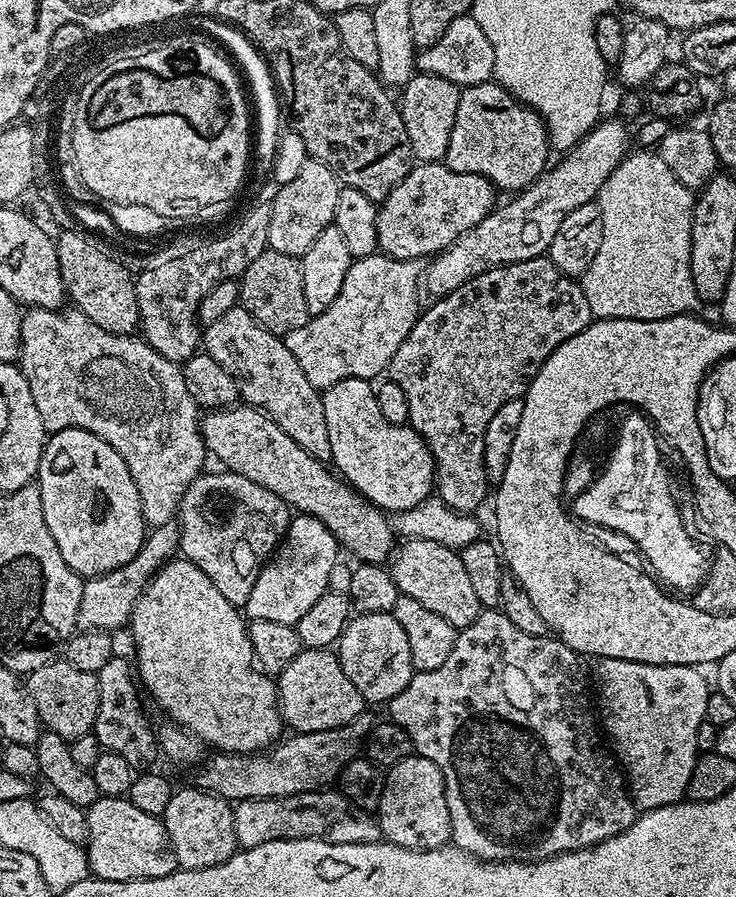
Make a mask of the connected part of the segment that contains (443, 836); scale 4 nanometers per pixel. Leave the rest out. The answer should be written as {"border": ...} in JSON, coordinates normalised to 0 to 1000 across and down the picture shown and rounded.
{"border":[[[561,841],[526,857],[514,902],[514,918],[518,933],[526,940],[548,945],[584,948],[610,940],[614,922],[611,903],[606,899],[606,876],[601,858],[595,858],[584,845]]]}

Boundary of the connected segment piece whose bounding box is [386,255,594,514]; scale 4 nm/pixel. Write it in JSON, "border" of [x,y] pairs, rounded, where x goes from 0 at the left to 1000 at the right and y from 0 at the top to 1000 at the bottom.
{"border":[[[743,284],[720,288],[715,292],[685,294],[679,299],[660,301],[655,305],[639,310],[628,319],[622,319],[622,323],[596,331],[591,337],[587,337],[583,343],[580,340],[572,347],[564,363],[557,368],[557,372],[552,372],[546,386],[541,386],[541,390],[535,390],[535,399],[527,406],[524,415],[530,423],[541,426],[541,430],[546,430],[546,436],[552,439],[552,449],[557,452],[554,473],[580,493],[582,501],[587,503],[587,509],[592,516],[590,548],[591,552],[598,554],[601,560],[606,560],[606,564],[611,564],[624,571],[641,573],[648,570],[645,566],[662,553],[664,556],[666,541],[660,533],[658,512],[655,511],[660,470],[666,470],[666,466],[671,466],[671,462],[685,449],[708,445],[712,438],[717,436],[719,430],[726,426],[731,412],[736,412],[742,399],[747,399],[747,395],[753,395],[753,390],[758,390],[758,386],[764,386],[764,381],[769,381],[774,377],[780,377],[780,372],[796,368],[796,363],[803,361],[806,356],[802,337],[796,337],[796,328],[792,320],[779,309],[764,305],[758,301],[758,297],[753,297],[753,292],[745,289]]]}

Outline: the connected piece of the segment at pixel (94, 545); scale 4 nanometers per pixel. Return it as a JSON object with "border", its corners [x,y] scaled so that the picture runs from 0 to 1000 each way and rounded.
{"border":[[[91,477],[64,487],[54,512],[52,543],[57,555],[57,573],[63,577],[63,586],[68,586],[68,595],[73,595],[79,614],[90,631],[95,631],[95,635],[111,644],[140,642],[149,635],[160,635],[160,631],[171,631],[171,627],[181,624],[194,611],[198,585],[182,533],[177,533],[177,524],[166,506],[115,477]]]}

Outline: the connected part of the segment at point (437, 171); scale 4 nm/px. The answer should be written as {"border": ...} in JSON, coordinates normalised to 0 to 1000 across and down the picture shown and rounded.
{"border":[[[602,181],[567,182],[515,229],[511,237],[515,280],[542,290],[591,287],[668,237],[677,227],[674,217],[674,206],[655,198],[655,194],[618,192]]]}

